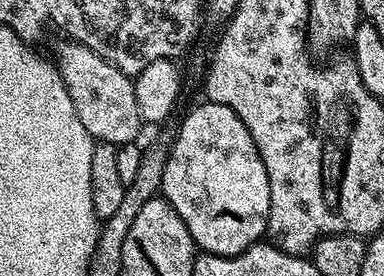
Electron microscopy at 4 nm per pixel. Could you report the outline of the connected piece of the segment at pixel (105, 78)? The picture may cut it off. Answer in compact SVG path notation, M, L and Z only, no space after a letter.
M61 42L65 43L57 47L55 66L71 93L71 101L75 105L75 113L79 113L79 121L83 121L83 129L87 129L95 141L114 145L134 142L143 128L134 80L81 43Z

